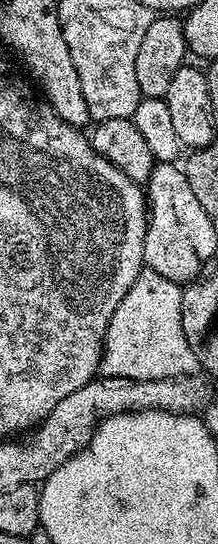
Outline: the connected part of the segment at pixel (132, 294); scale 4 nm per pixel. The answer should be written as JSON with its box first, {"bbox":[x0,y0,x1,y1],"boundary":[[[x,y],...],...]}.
{"bbox":[100,269,198,381],"boundary":[[[145,269],[139,275],[139,279],[135,279],[131,291],[123,295],[123,303],[115,307],[115,315],[111,315],[109,320],[105,349],[101,352],[100,376],[136,381],[158,381],[172,377],[188,377],[198,372],[195,351],[191,351],[191,343],[187,343],[187,335],[183,335],[181,291],[182,286],[178,282],[159,275],[154,269]]]}

